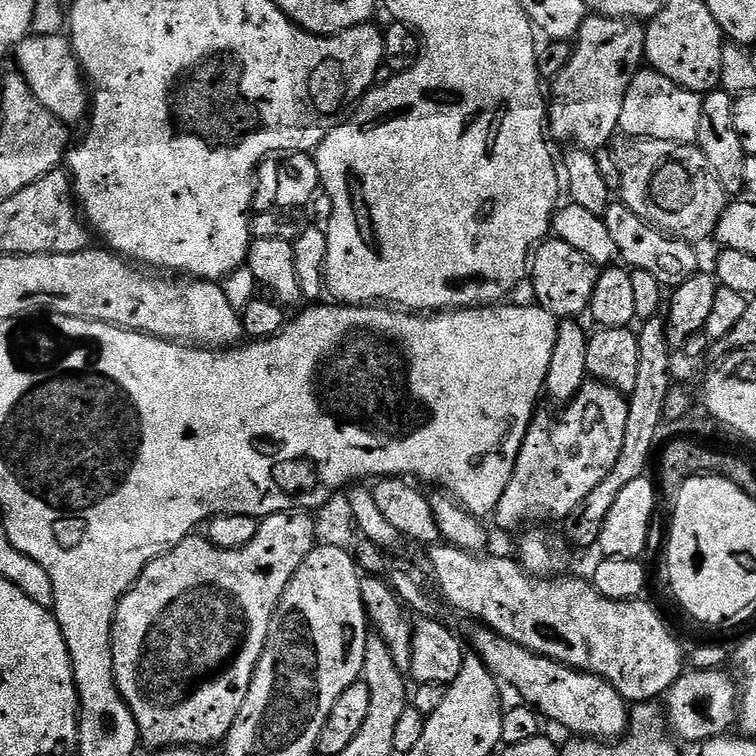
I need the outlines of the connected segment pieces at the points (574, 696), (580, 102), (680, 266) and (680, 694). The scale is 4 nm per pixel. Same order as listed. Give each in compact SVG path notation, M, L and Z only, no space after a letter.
M480 626L477 629L472 636L472 644L477 648L473 649L484 667L497 681L505 685L512 684L513 690L524 699L521 701L535 708L545 721L553 720L554 723L569 728L577 737L601 742L615 742L627 732L629 701L624 700L622 694L610 686L610 682L592 672L580 672L557 660L536 656L530 649L502 638L490 628Z
M589 15L580 28L570 62L550 84L546 128L553 141L565 140L568 146L577 144L593 154L613 143L620 126L628 84L641 71L646 60L645 31L645 25L634 20Z
M609 203L603 218L606 222L606 230L610 230L610 235L614 238L614 246L618 246L620 251L619 259L629 269L646 270L646 274L654 274L654 278L658 278L658 282L664 285L665 289L675 290L679 284L701 271L702 264L696 257L695 250L688 245L687 239L673 238L660 229L652 227L624 203Z
M692 668L668 689L664 706L669 727L677 739L703 744L733 731L738 720L738 684L726 673L723 669Z

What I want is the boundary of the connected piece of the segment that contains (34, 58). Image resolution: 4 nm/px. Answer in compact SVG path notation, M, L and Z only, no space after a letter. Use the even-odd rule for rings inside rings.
M33 34L16 47L14 60L20 63L19 75L26 78L34 98L54 114L65 126L73 126L85 119L90 111L90 88L78 58L72 49L71 39L64 34Z

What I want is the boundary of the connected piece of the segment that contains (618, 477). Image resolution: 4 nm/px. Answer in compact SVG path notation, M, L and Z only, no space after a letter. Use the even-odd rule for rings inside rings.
M663 315L655 316L643 321L639 325L636 337L638 338L638 379L634 390L628 396L628 413L626 414L626 438L622 442L622 450L618 454L618 462L614 462L614 470L590 490L590 494L578 506L574 506L572 515L567 517L563 525L563 539L573 549L593 548L600 543L602 526L606 526L606 518L614 507L618 494L622 494L625 486L630 486L638 478L642 478L649 471L648 463L653 463L654 453L657 451L656 439L660 436L660 427L666 424L664 407L666 398L670 398L674 381L672 381L672 355L674 349L668 343L666 334L667 319ZM652 451L653 456L652 456ZM568 540L569 541L568 541ZM572 544L573 545L572 545Z

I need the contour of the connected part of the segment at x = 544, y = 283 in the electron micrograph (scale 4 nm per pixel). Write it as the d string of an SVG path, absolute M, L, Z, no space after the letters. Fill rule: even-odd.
M555 238L545 239L530 260L530 284L532 280L535 303L557 318L580 318L583 312L585 315L592 307L594 286L599 277L596 264L590 262L586 254Z

